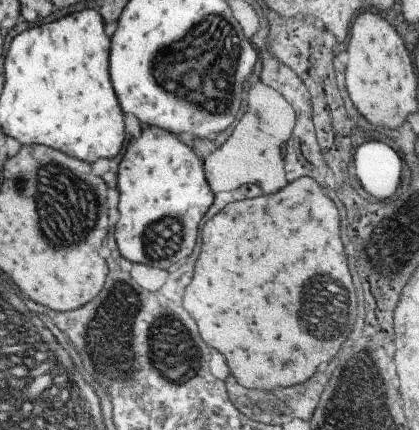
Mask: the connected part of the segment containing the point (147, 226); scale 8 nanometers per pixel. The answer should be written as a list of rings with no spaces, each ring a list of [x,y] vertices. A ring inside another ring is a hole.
[[[146,125],[138,138],[130,138],[118,169],[116,187],[120,190],[119,219],[114,236],[120,254],[132,264],[144,263],[168,270],[172,264],[184,262],[194,252],[200,222],[214,202],[214,194],[204,178],[202,162],[204,160],[194,152],[193,148],[182,144],[174,133],[170,134],[156,125]]]

